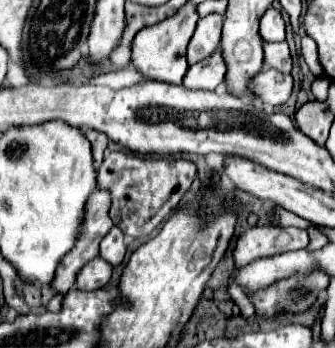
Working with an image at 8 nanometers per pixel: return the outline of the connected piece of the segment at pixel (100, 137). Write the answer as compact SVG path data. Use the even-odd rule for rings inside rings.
M84 131L84 137L88 137L88 141L92 143L92 153L94 153L94 161L96 163L102 163L102 157L104 157L104 149L108 145L108 137L104 133L98 133L98 131Z

